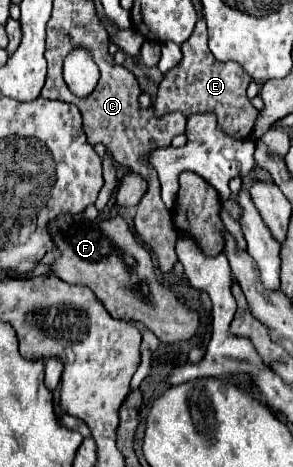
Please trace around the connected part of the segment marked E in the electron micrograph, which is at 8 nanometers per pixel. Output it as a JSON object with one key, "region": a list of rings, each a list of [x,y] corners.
{"region":[[[198,18],[196,30],[192,38],[182,44],[182,62],[178,68],[172,68],[160,82],[154,112],[158,116],[170,112],[182,112],[184,116],[198,114],[198,112],[214,112],[218,118],[218,126],[232,138],[246,140],[252,134],[258,110],[250,104],[246,96],[246,88],[250,84],[250,76],[238,66],[236,62],[218,62],[208,50],[206,42],[206,26],[202,18]]]}

